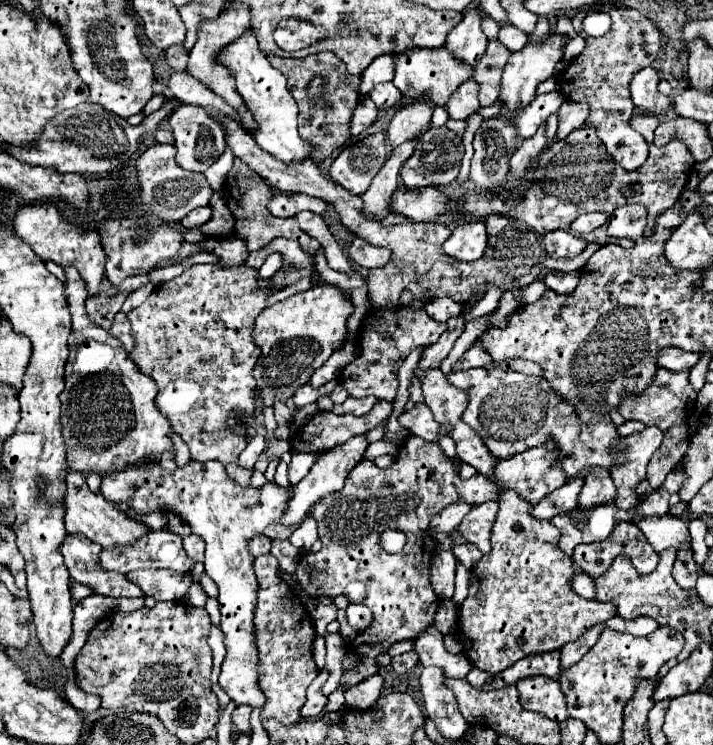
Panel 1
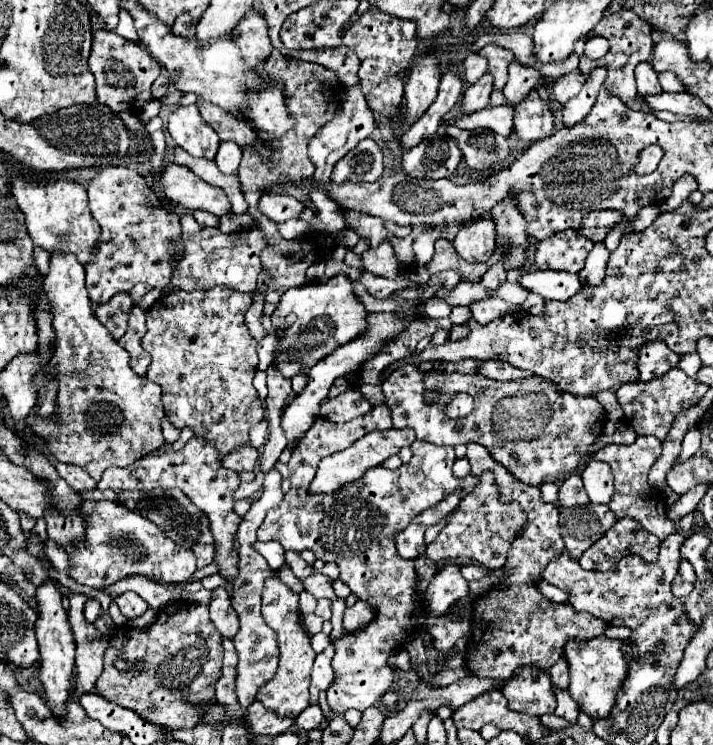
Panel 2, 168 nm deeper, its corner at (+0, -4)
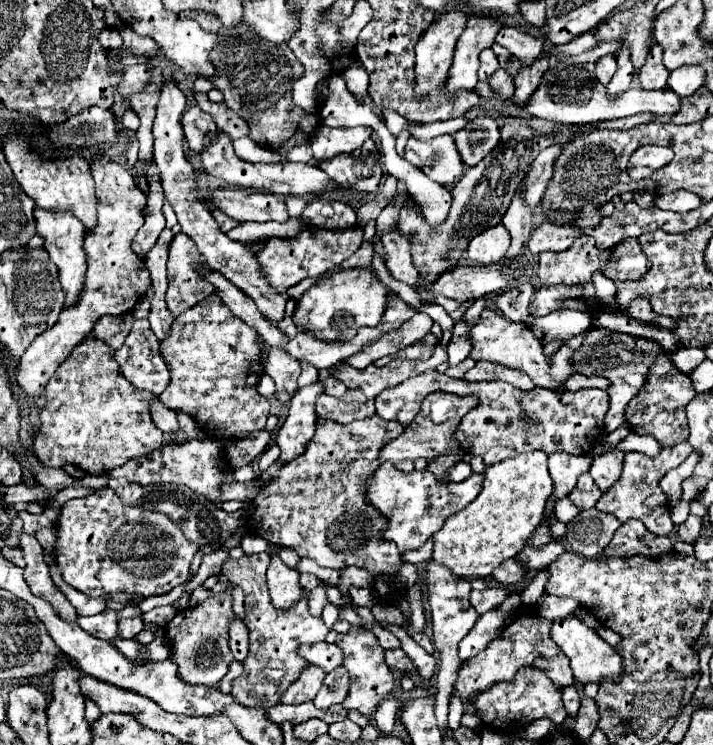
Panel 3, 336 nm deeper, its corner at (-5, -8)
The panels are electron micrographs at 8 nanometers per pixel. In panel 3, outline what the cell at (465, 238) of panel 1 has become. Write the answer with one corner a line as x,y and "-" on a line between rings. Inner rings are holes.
495,225
473,237
467,247
467,257
477,265
499,263
511,245
511,237
503,225

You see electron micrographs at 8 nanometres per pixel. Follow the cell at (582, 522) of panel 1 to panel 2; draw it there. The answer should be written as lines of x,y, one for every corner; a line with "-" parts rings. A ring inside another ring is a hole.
588,503
586,507
572,507
560,511
560,533
570,557
578,559
592,543
596,543
614,523
616,515
608,505
-
582,509
588,513
582,517

